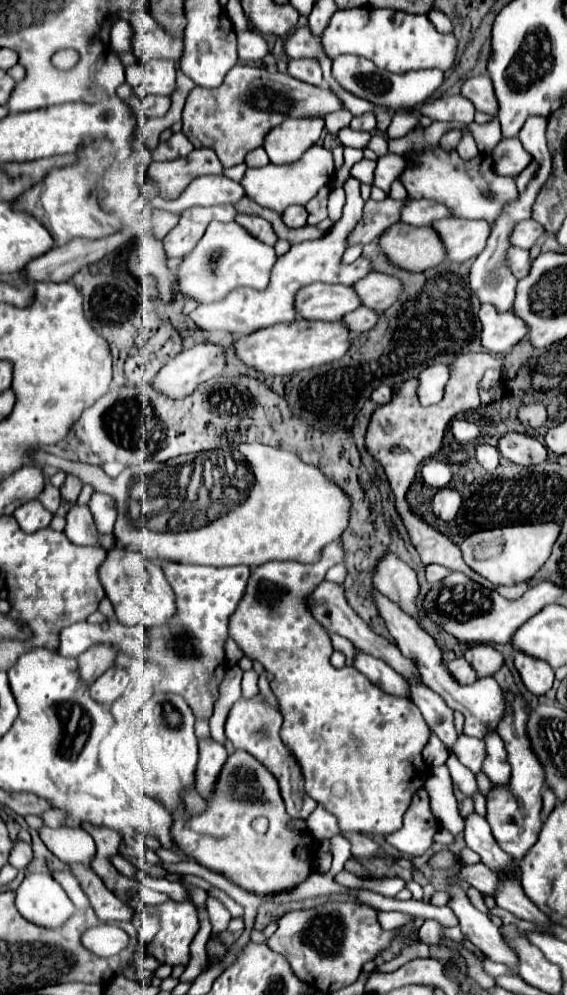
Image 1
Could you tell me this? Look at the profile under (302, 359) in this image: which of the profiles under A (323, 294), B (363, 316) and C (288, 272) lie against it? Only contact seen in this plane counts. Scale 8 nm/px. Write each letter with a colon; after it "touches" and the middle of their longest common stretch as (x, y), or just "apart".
A: touches (319, 320)
B: touches (347, 327)
C: touches (272, 325)

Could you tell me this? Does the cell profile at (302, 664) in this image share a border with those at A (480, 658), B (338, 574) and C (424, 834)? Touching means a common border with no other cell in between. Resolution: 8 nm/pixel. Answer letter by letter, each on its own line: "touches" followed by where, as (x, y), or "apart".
A: apart
B: touches (330, 568)
C: touches (405, 812)

